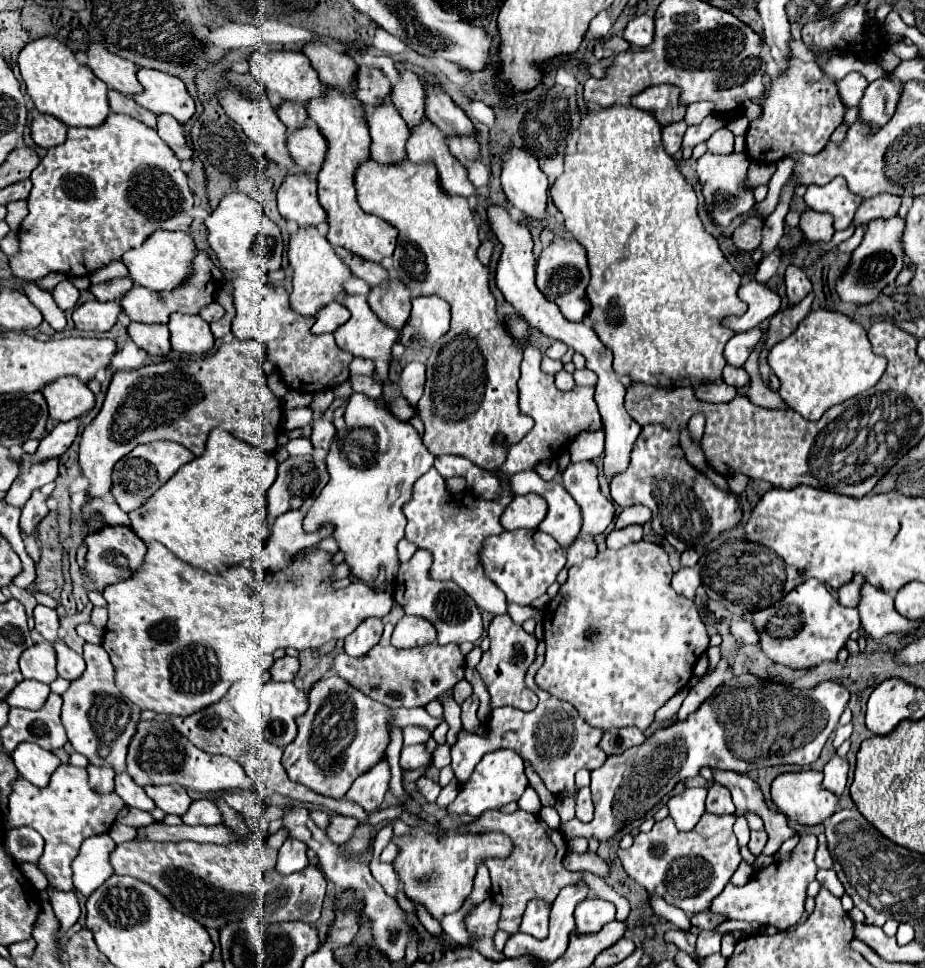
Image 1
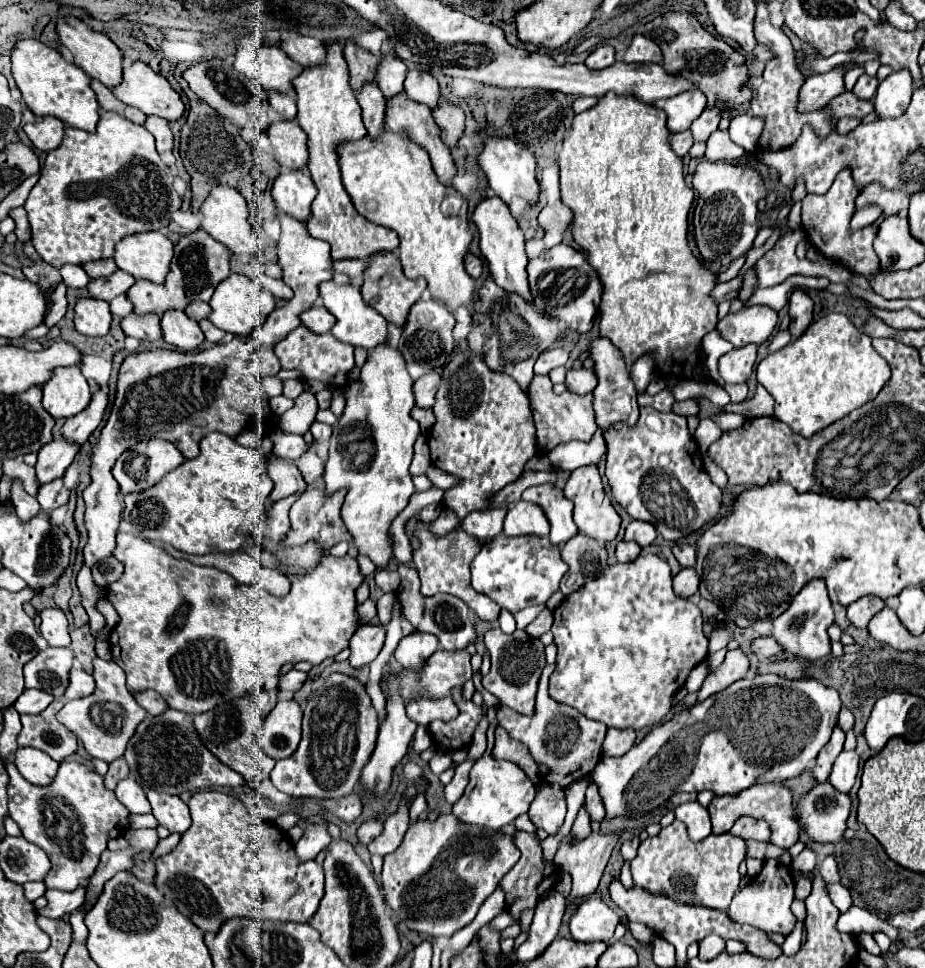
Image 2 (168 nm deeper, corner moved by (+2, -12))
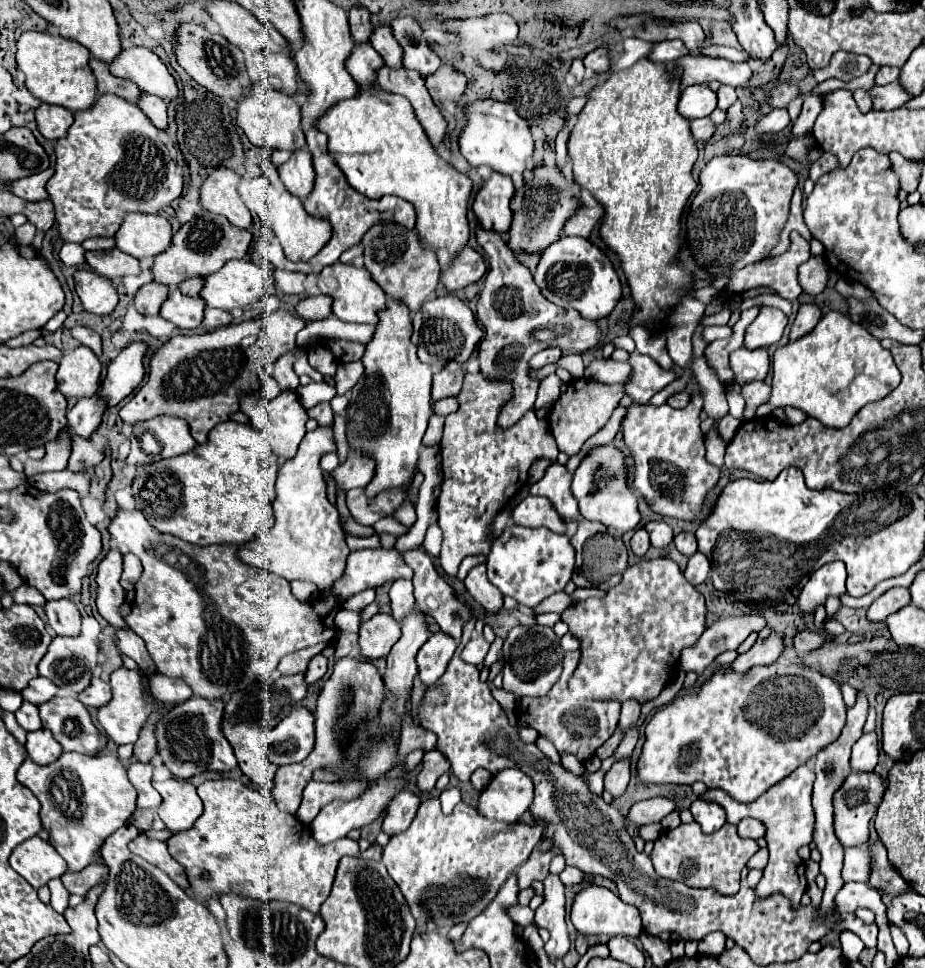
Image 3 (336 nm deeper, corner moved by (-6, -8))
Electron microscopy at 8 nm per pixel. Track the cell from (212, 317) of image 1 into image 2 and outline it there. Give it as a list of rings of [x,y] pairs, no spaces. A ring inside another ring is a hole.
[[[192,302],[186,308],[186,316],[190,316],[196,322],[200,322],[200,320],[204,320],[204,318],[210,316],[210,304],[206,304],[206,302]]]

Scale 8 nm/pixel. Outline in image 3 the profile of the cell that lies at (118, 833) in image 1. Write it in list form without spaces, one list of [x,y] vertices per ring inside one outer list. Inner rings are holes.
[[[140,834],[136,840],[132,840],[128,844],[128,848],[136,856],[140,856],[146,862],[150,862],[150,864],[158,866],[160,870],[164,870],[178,886],[182,886],[186,890],[190,888],[190,882],[186,880],[186,870],[170,856],[165,841],[152,840],[152,838],[146,838],[146,834]]]

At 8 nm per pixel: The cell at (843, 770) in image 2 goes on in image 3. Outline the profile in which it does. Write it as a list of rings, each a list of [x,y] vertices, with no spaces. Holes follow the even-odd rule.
[[[876,732],[862,734],[862,738],[854,744],[852,748],[852,770],[854,772],[872,772],[874,766],[878,764],[878,738]]]

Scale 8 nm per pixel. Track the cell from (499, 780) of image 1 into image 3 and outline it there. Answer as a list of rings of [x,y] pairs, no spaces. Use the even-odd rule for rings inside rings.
[[[506,768],[492,778],[492,784],[480,794],[478,812],[488,818],[518,822],[530,808],[534,798],[532,780],[518,772],[518,768]]]

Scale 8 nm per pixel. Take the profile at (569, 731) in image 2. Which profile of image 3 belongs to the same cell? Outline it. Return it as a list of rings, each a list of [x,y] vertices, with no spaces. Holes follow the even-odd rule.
[[[580,650],[566,652],[564,672],[558,678],[558,682],[552,686],[552,690],[540,698],[522,698],[522,702],[518,704],[516,710],[524,710],[528,724],[534,730],[538,730],[540,734],[544,734],[548,740],[552,740],[560,754],[570,752],[578,760],[586,762],[588,758],[594,756],[596,748],[602,746],[614,734],[614,730],[618,726],[618,716],[620,716],[622,704],[618,704],[616,700],[602,702],[602,700],[586,700],[586,698],[572,696],[568,682],[570,682],[570,676],[574,674],[574,668],[578,668],[578,660],[580,660]]]

